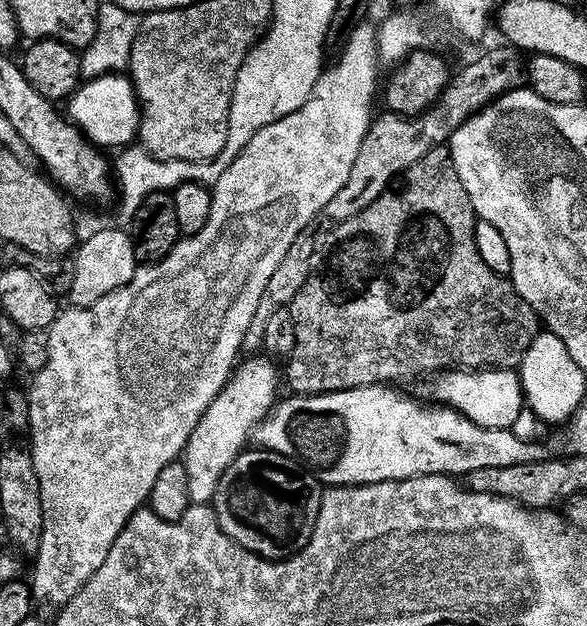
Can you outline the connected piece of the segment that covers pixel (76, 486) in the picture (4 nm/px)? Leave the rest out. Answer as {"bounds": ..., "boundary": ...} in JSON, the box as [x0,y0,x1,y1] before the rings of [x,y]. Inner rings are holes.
{"bounds":[26,22,380,606],"boundary":[[[363,22],[357,25],[356,29],[349,34],[349,38],[339,49],[340,57],[336,64],[329,63],[321,71],[314,82],[312,97],[294,114],[286,114],[278,118],[278,122],[270,122],[270,126],[262,126],[250,142],[222,170],[222,174],[217,178],[216,183],[211,185],[212,201],[210,202],[210,218],[206,218],[206,226],[198,230],[198,234],[183,237],[155,264],[145,264],[137,267],[135,274],[118,290],[106,294],[106,298],[98,298],[85,308],[68,306],[68,309],[57,311],[56,321],[46,330],[48,338],[48,357],[46,362],[31,377],[32,385],[26,388],[28,398],[28,431],[27,435],[32,436],[30,451],[34,470],[38,474],[38,486],[42,494],[42,542],[38,542],[38,550],[32,564],[32,577],[30,583],[32,586],[33,597],[37,601],[49,600],[55,606],[67,604],[78,590],[92,575],[102,562],[106,562],[106,554],[110,554],[110,546],[114,546],[114,538],[126,526],[126,522],[135,512],[147,501],[150,494],[150,486],[154,486],[154,478],[158,478],[158,470],[162,466],[173,463],[183,453],[186,442],[194,430],[194,426],[202,418],[206,406],[214,402],[216,395],[224,388],[224,383],[232,375],[237,363],[238,357],[244,348],[244,339],[246,330],[250,330],[250,322],[254,318],[254,310],[258,310],[258,302],[262,298],[262,290],[266,290],[266,282],[274,275],[274,269],[278,262],[282,262],[282,257],[286,254],[286,249],[290,247],[290,242],[298,238],[302,229],[310,223],[315,216],[342,190],[342,182],[346,182],[346,177],[350,175],[350,166],[354,166],[354,157],[358,154],[358,146],[362,146],[362,138],[366,138],[368,128],[372,125],[374,111],[372,112],[372,99],[377,99],[378,84],[376,88],[376,68],[380,64],[380,55],[378,54],[378,42],[376,41],[375,23]]]}

